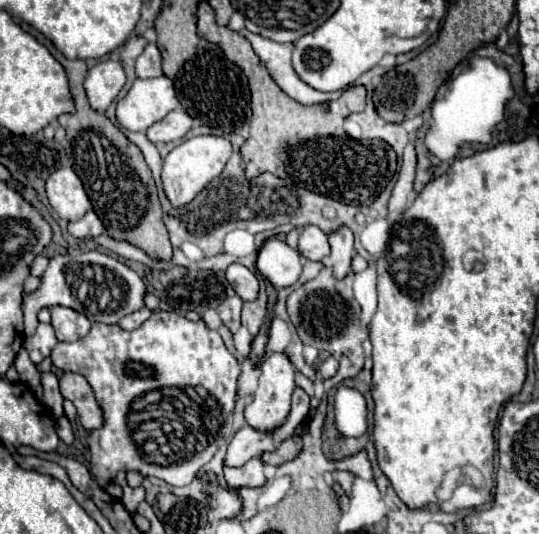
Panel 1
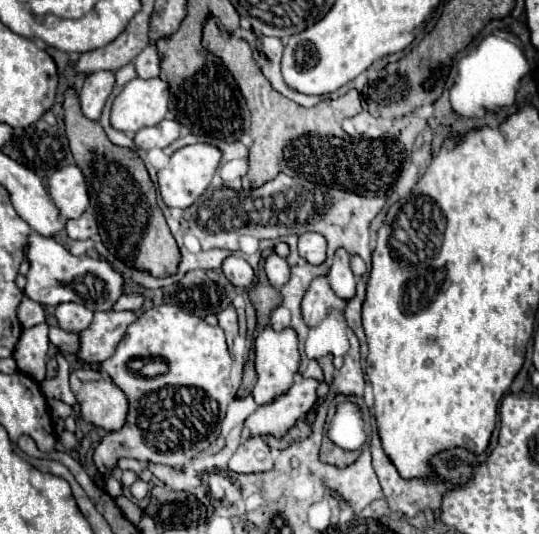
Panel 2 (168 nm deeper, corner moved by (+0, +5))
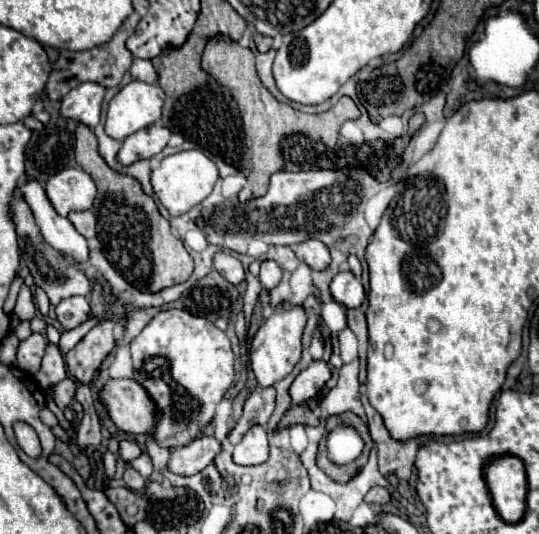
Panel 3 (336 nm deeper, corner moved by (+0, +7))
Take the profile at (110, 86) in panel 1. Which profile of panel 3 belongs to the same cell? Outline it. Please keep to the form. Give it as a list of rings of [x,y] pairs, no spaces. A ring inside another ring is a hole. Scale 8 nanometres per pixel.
[[[93,81],[81,83],[79,87],[71,89],[61,101],[61,115],[71,117],[87,127],[95,127],[101,117],[101,105],[105,97],[105,87]]]

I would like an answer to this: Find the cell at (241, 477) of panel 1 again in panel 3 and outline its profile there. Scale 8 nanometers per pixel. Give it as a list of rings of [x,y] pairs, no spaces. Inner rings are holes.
[[[251,427],[243,439],[233,447],[233,461],[237,465],[261,465],[269,459],[269,439],[263,427]]]

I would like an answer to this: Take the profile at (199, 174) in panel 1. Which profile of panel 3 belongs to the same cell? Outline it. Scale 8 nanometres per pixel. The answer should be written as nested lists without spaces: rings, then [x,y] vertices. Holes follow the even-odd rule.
[[[189,149],[189,151],[179,151],[175,155],[165,157],[161,161],[161,165],[157,169],[153,169],[151,183],[153,183],[155,195],[167,207],[167,211],[171,215],[183,215],[191,207],[201,203],[213,191],[217,177],[219,177],[219,173],[217,173],[215,163],[205,153],[201,153],[197,149]]]

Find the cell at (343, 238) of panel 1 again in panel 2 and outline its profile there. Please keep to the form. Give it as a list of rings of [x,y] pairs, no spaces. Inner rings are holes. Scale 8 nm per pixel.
[[[337,249],[327,281],[337,297],[345,301],[355,297],[355,275],[349,269],[349,253],[345,249]]]

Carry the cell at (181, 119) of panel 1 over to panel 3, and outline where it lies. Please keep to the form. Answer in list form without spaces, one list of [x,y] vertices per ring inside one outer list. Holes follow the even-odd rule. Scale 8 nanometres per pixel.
[[[161,123],[149,125],[149,129],[141,129],[133,133],[133,137],[127,137],[123,141],[123,147],[117,159],[123,165],[131,165],[139,159],[149,159],[167,147],[169,137],[171,137],[171,131],[165,125]]]

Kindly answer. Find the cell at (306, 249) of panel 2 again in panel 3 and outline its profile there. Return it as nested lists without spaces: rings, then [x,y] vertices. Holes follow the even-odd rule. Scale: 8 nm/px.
[[[307,239],[307,241],[299,243],[295,247],[295,255],[297,255],[297,259],[305,261],[313,271],[321,271],[321,269],[325,269],[331,263],[329,249],[319,239]]]

